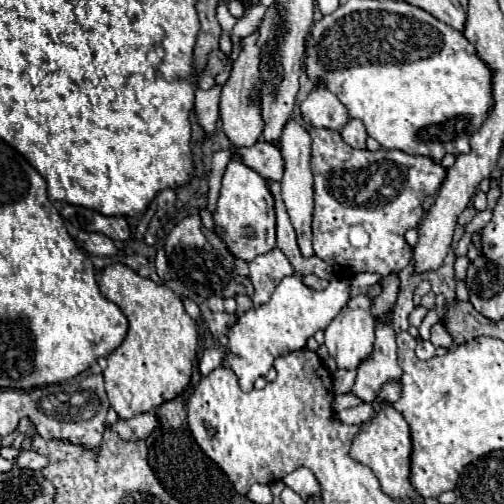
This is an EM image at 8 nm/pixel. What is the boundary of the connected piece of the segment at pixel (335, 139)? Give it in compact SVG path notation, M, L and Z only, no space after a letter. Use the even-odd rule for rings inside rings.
M309 129L311 135L311 171L315 191L313 211L313 249L339 279L353 279L357 273L399 273L411 261L411 247L405 241L405 231L417 227L423 217L423 199L435 195L447 177L447 169L431 157L409 155L403 151L355 151L343 143L337 131Z

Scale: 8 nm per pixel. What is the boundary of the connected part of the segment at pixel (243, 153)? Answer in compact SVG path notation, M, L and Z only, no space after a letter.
M255 143L251 147L237 147L235 155L247 167L257 171L263 179L281 181L283 177L283 157L281 151L269 143Z

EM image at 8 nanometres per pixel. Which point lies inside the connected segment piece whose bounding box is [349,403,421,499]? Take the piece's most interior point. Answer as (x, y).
(383, 444)

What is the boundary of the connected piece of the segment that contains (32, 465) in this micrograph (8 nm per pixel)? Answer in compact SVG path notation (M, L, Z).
M21 451L15 465L19 465L21 469L33 469L33 471L39 471L47 465L47 459L35 451Z

